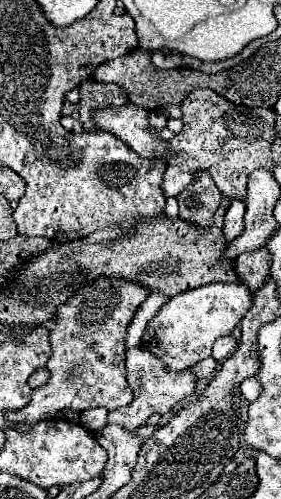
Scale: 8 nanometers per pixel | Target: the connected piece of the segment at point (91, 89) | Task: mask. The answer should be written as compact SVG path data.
M94 80L80 84L80 122L84 130L98 130L92 122L90 110L122 104L128 104L128 96L118 84L102 84Z

